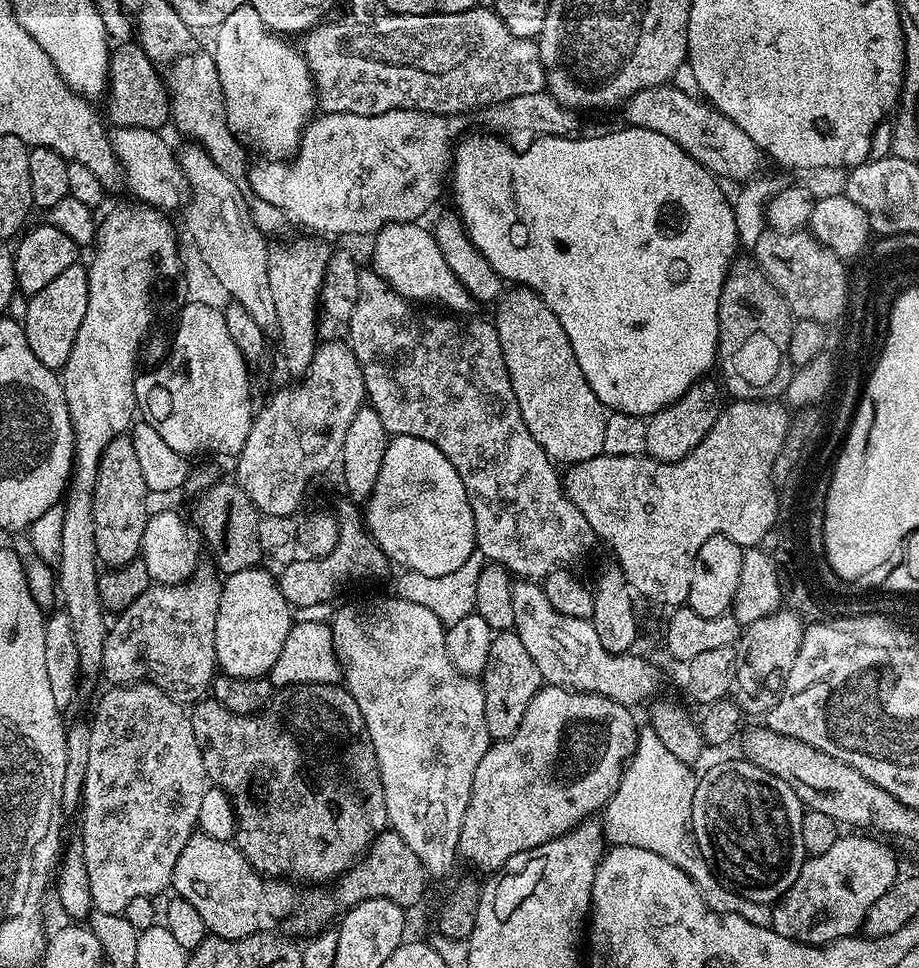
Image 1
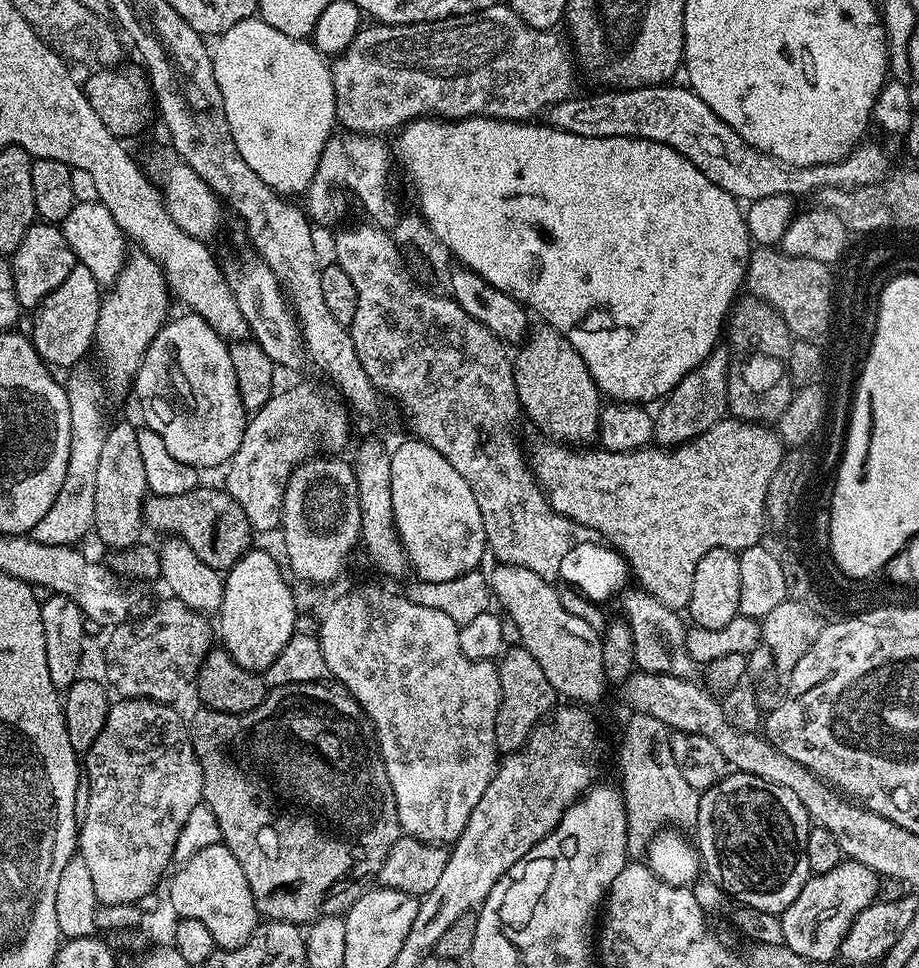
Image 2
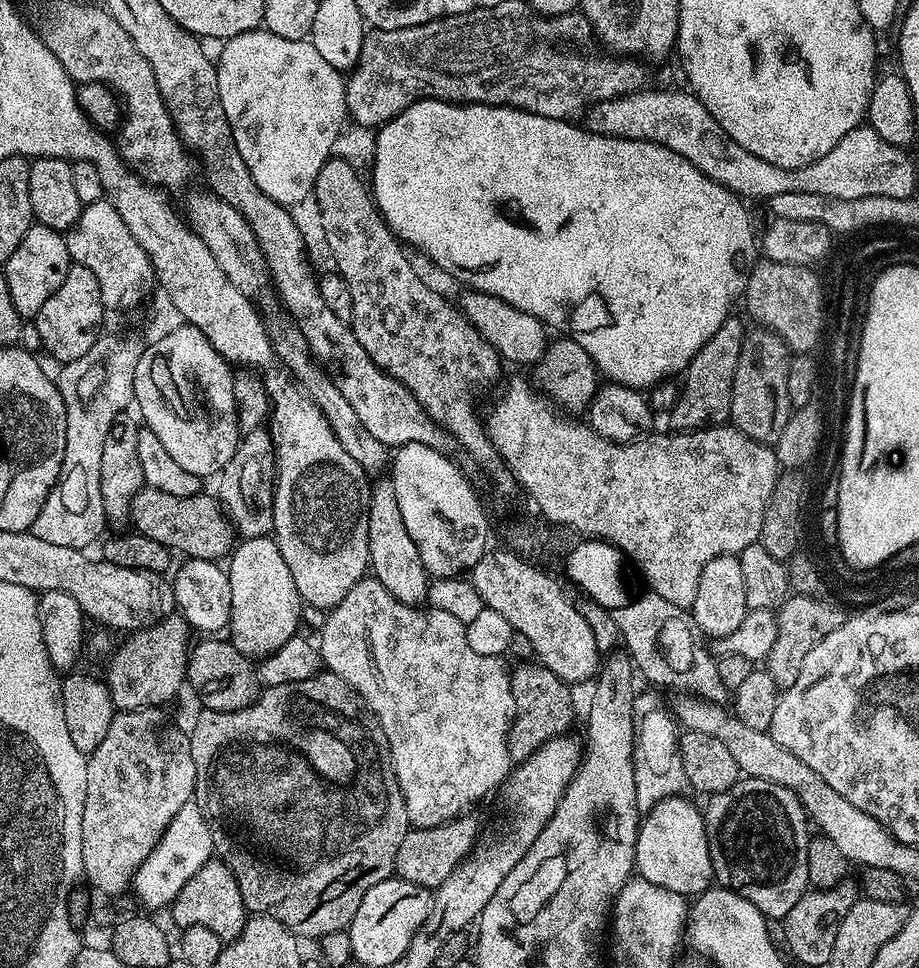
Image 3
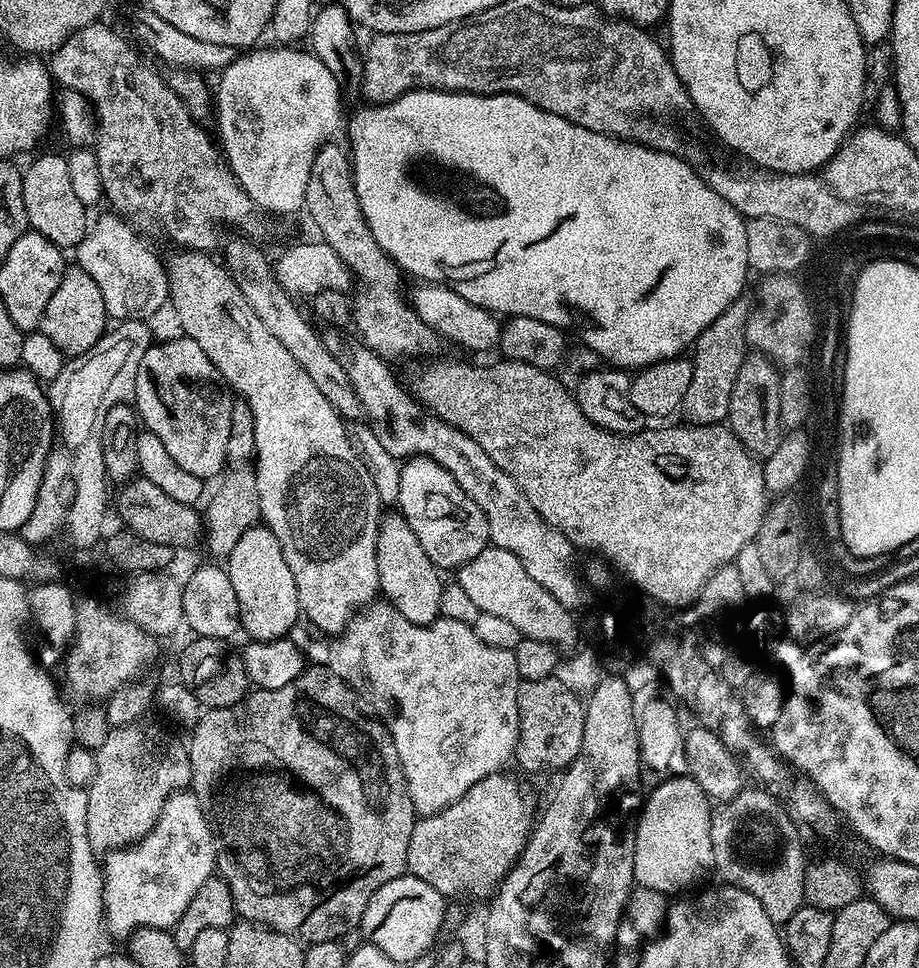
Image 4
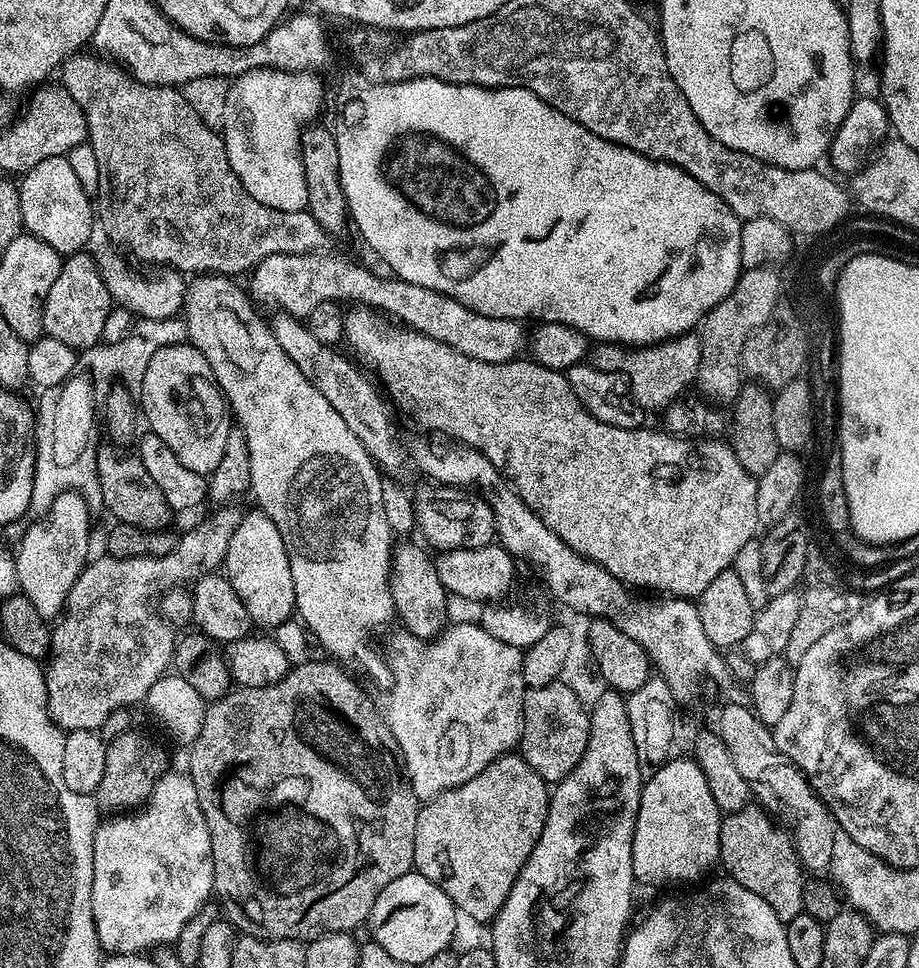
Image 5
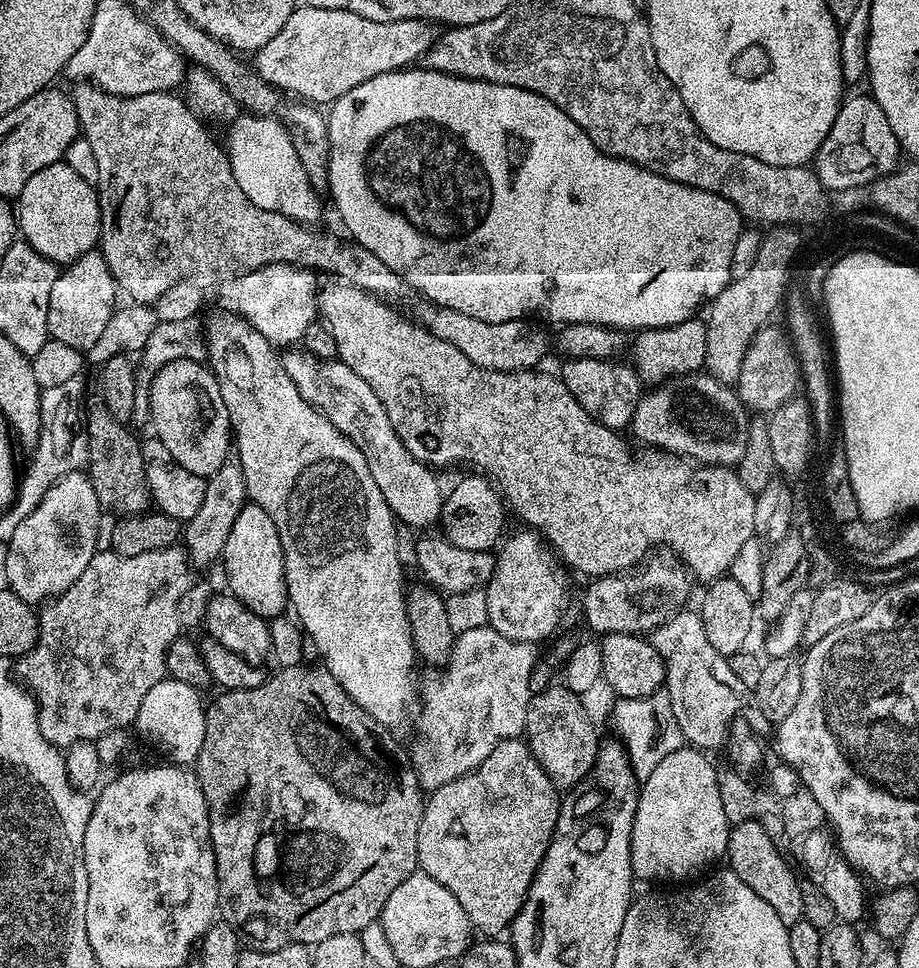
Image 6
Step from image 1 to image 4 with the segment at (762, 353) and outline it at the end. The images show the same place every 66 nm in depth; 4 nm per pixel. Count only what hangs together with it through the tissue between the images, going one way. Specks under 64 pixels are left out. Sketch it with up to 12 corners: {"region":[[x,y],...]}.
{"region":[[745,355],[727,427],[757,458],[786,429],[781,369]]}

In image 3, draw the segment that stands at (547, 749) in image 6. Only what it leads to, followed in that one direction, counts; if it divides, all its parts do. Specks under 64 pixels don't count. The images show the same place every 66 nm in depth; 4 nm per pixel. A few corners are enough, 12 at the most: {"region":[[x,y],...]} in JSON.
{"region":[[539,662],[511,669],[508,758],[572,724],[573,689]]}

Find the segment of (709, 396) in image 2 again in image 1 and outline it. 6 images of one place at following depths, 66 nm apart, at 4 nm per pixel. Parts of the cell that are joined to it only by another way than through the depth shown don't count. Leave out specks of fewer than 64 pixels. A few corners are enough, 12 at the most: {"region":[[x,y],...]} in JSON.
{"region":[[701,378],[646,420],[646,453],[679,462],[710,434],[722,388]]}

